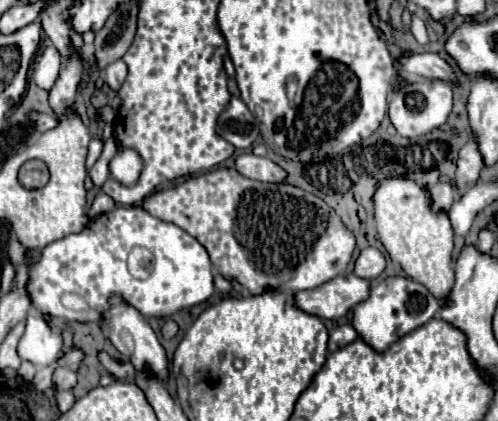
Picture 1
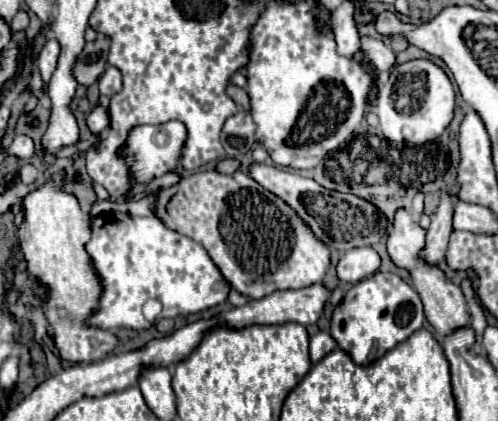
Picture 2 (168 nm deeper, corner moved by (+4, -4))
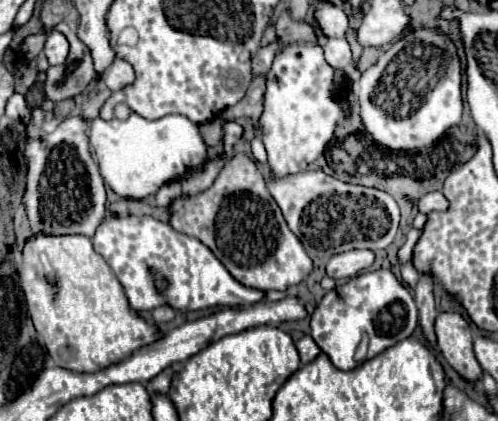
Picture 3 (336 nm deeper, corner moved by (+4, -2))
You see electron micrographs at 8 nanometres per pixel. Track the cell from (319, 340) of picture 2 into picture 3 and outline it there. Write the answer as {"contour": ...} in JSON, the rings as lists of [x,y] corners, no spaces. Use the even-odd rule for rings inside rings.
{"contour":[[[304,336],[302,340],[298,340],[298,342],[296,342],[296,348],[298,348],[298,352],[300,352],[300,360],[302,360],[302,364],[312,362],[312,360],[322,352],[322,350],[318,348],[318,344],[314,342],[312,336]]]}

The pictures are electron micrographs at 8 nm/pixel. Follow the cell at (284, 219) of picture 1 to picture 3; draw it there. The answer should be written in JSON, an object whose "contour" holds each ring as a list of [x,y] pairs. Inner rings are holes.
{"contour":[[[242,152],[220,170],[208,190],[176,198],[168,210],[174,230],[194,236],[206,244],[226,270],[248,288],[262,292],[290,292],[314,268],[312,258],[306,254],[296,234],[288,228],[282,210],[266,190],[256,164]]]}

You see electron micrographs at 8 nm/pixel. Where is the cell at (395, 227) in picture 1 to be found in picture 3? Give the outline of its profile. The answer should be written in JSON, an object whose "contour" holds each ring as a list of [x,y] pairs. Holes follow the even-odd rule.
{"contour":[[[440,312],[434,320],[438,348],[448,364],[466,380],[476,380],[482,368],[474,356],[472,330],[468,320],[458,312]]]}

